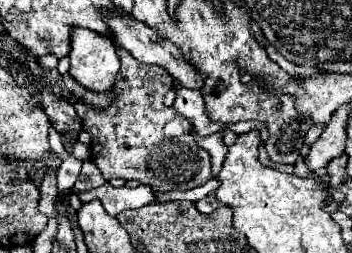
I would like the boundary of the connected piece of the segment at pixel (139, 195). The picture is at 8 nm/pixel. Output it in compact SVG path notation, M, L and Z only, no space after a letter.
M102 185L102 187L96 187L96 189L90 189L90 191L76 191L80 195L80 201L86 203L86 201L92 201L92 199L100 199L106 213L108 215L118 215L126 209L138 209L138 207L144 207L148 203L156 203L156 195L154 191L150 189L150 185L138 185L136 189L130 189L130 187L112 187L112 185Z

